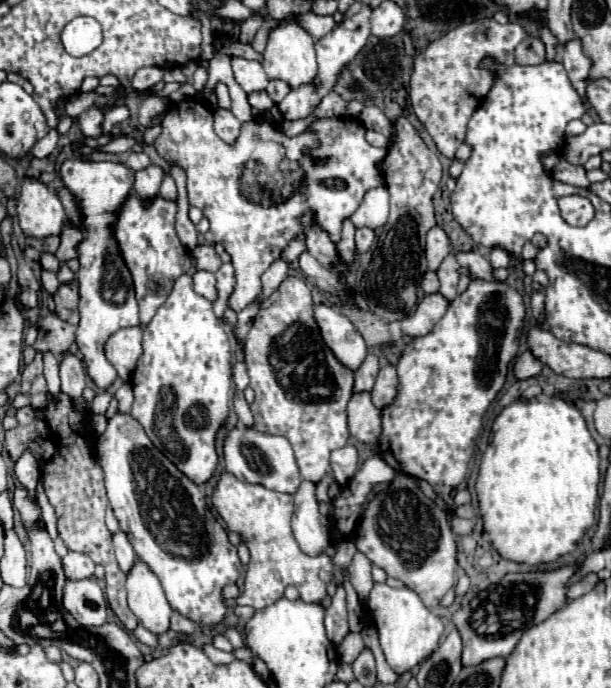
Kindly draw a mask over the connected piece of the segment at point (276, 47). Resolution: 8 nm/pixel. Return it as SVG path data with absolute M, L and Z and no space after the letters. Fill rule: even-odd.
M286 16L274 30L270 30L264 50L264 70L270 80L284 80L292 88L298 88L316 78L318 66L314 56L314 38L300 26L298 16Z

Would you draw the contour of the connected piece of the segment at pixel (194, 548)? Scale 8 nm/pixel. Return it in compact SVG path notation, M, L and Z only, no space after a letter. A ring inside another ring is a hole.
M116 412L108 420L108 428L98 438L98 442L100 444L96 444L96 452L100 450L98 458L104 470L108 500L114 516L120 522L120 528L128 534L136 556L144 560L158 576L166 598L174 610L200 624L218 624L226 614L226 604L220 592L226 584L234 584L238 580L242 564L236 554L236 546L230 544L226 530L208 510L202 492L150 442L146 432L142 430L142 424L130 414Z

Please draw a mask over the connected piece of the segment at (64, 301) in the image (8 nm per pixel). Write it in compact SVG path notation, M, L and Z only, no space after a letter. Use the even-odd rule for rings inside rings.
M76 280L68 284L60 284L60 288L54 294L54 302L56 302L56 314L62 320L70 324L78 324L78 284Z

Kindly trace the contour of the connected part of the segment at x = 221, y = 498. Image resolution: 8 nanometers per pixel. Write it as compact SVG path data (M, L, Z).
M222 472L212 492L212 504L220 518L226 522L226 528L230 532L238 532L250 550L244 590L242 596L236 598L236 604L246 604L256 610L266 608L284 596L286 586L296 586L304 602L324 602L326 586L334 580L334 564L328 554L302 554L290 528L290 518L294 512L294 498L290 494L266 490L258 484L240 482L230 472Z

